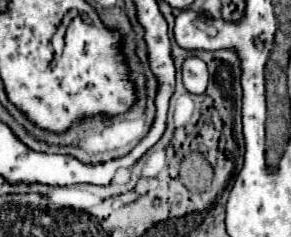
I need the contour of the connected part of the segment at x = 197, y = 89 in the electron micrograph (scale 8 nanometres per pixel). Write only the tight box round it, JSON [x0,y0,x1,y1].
[182,57,208,93]

